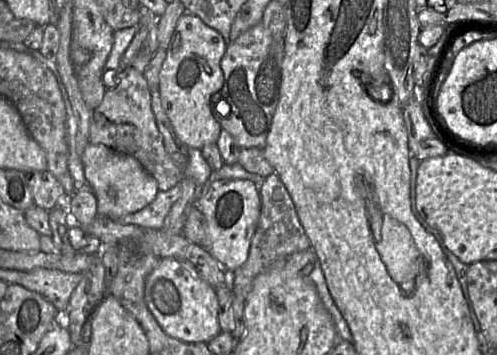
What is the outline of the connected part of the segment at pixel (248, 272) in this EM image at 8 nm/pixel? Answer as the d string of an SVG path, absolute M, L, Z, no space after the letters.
M276 173L268 175L265 178L260 190L259 220L254 235L252 237L248 258L233 273L229 273L230 287L232 289L233 296L245 302L252 289L252 283L254 279L260 273L270 268L275 262L286 261L286 259L294 253L307 250L310 247L310 241L299 221L293 201L288 191L286 190Z

